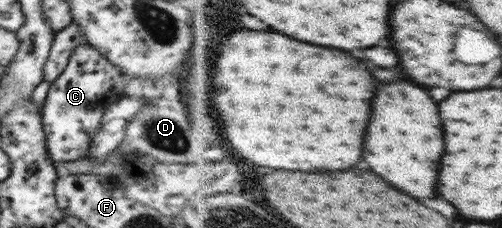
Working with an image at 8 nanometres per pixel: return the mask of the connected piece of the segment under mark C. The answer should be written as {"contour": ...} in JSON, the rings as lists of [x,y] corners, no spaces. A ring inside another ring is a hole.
{"contour":[[[80,44],[75,47],[68,58],[68,63],[59,77],[52,82],[48,95],[43,101],[42,125],[45,135],[47,152],[51,159],[63,163],[79,160],[85,157],[89,150],[95,131],[102,125],[104,110],[124,96],[124,80],[122,72],[116,65],[110,63],[97,49],[90,44]]]}

